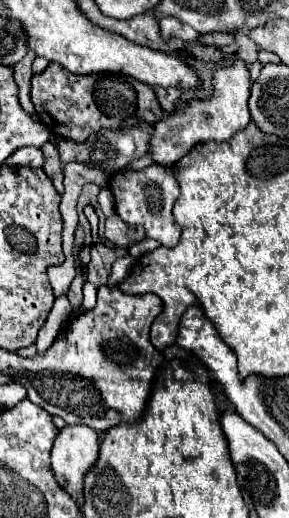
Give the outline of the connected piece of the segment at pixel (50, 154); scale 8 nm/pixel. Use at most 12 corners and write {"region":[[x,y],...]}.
{"region":[[52,142],[42,146],[46,156],[44,172],[58,194],[62,186],[62,160]]}

